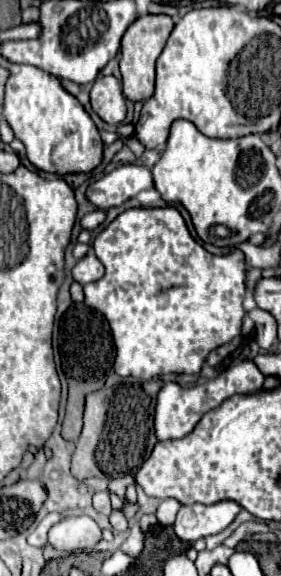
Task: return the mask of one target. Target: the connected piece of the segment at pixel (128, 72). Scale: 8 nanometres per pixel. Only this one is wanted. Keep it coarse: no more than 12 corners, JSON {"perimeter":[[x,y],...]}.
{"perimeter":[[140,16],[122,38],[130,102],[152,98],[170,16]]}

